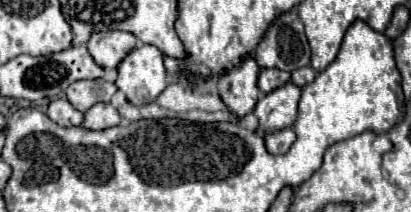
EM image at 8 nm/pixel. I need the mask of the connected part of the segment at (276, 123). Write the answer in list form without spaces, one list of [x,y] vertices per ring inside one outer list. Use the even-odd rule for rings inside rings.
[[[285,83],[275,91],[263,95],[263,99],[255,105],[255,115],[259,119],[259,131],[279,131],[283,127],[291,127],[297,117],[297,103],[301,97],[301,87],[295,83]]]

